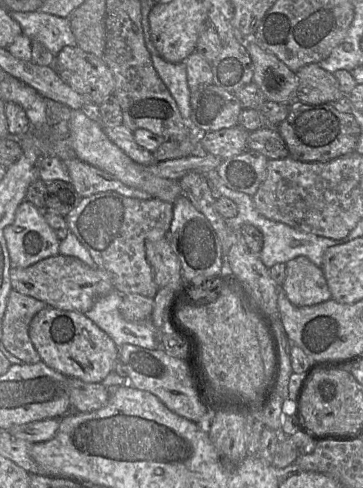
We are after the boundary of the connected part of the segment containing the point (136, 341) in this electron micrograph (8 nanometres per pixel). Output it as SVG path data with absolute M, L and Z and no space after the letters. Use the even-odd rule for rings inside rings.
M113 289L100 297L85 316L103 330L117 347L131 344L149 350L162 348L164 332L156 329L151 318L128 322L121 316L119 307L124 296Z

